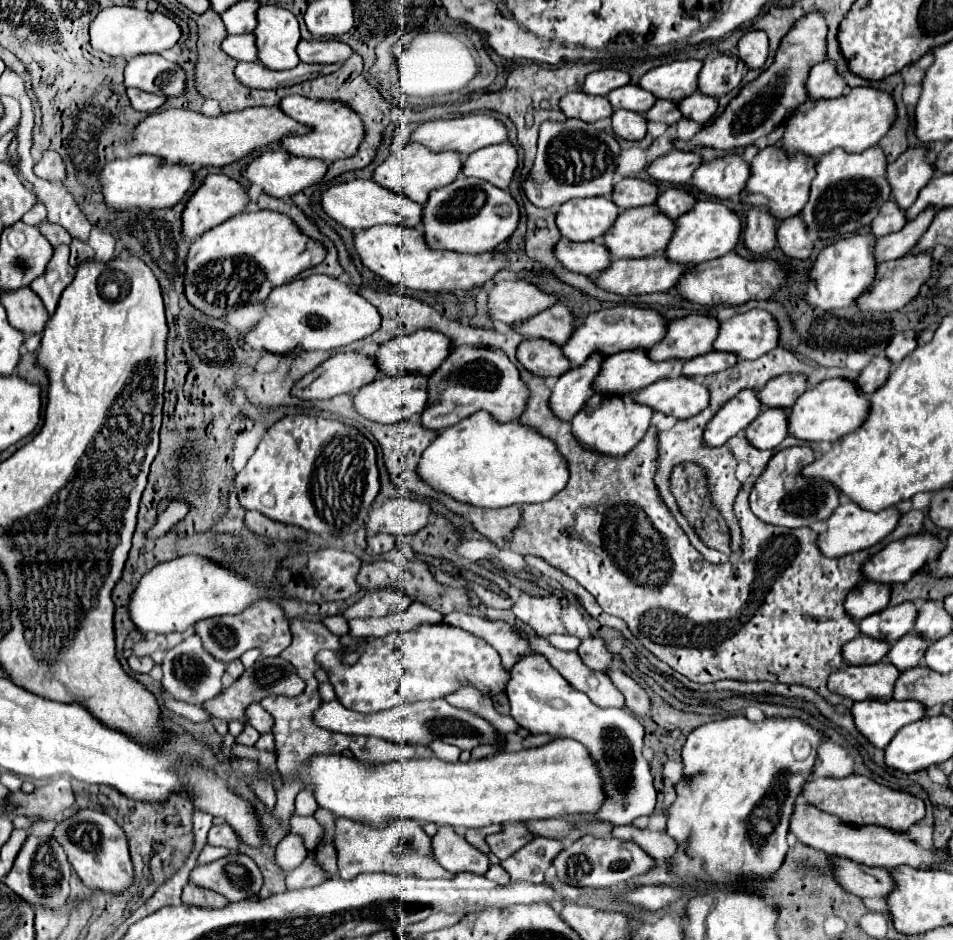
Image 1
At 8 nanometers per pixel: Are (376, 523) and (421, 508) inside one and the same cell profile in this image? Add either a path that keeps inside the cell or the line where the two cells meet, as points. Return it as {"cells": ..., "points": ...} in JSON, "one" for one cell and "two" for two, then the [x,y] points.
{"cells":"one","points":[[379,518],[391,520]]}

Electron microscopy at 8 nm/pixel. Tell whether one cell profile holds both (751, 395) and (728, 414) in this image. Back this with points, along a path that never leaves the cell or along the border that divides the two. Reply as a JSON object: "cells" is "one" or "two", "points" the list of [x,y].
{"cells":"one","points":[[739,412]]}

